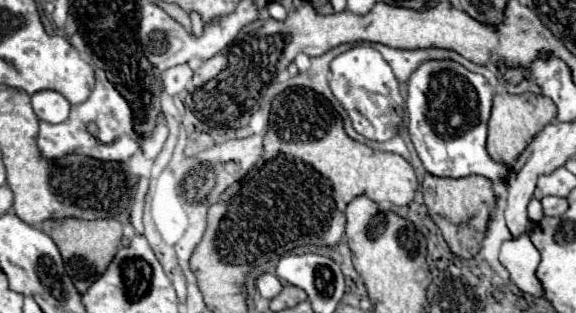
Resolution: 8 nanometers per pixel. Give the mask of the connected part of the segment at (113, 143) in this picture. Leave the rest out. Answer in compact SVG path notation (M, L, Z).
M96 72L96 86L90 98L82 104L72 106L68 120L60 124L40 122L38 148L44 158L62 158L66 154L84 154L98 160L114 160L124 162L134 152L140 150L140 138L132 128L132 110L130 104L114 90L114 86L106 80L104 72Z

